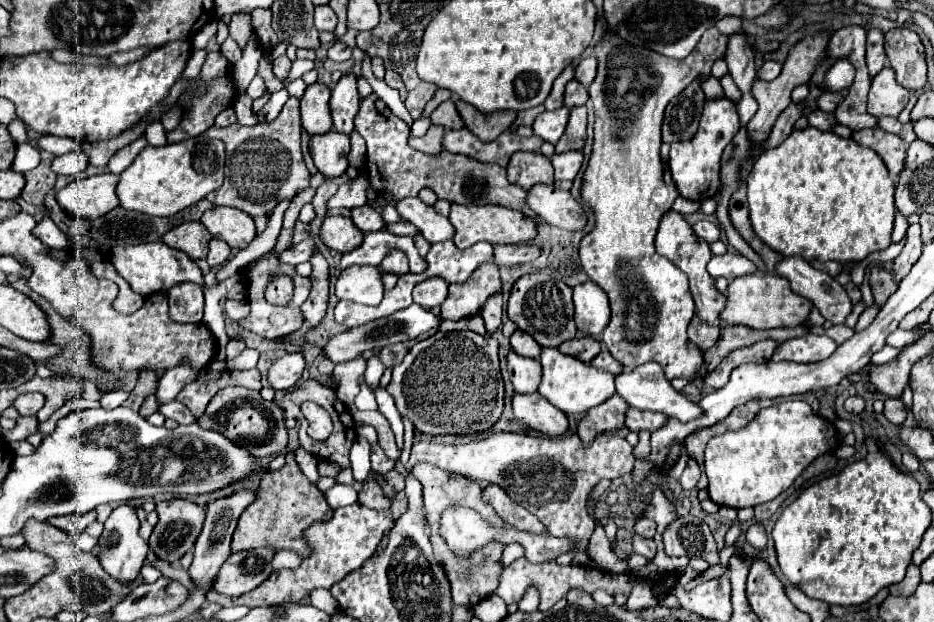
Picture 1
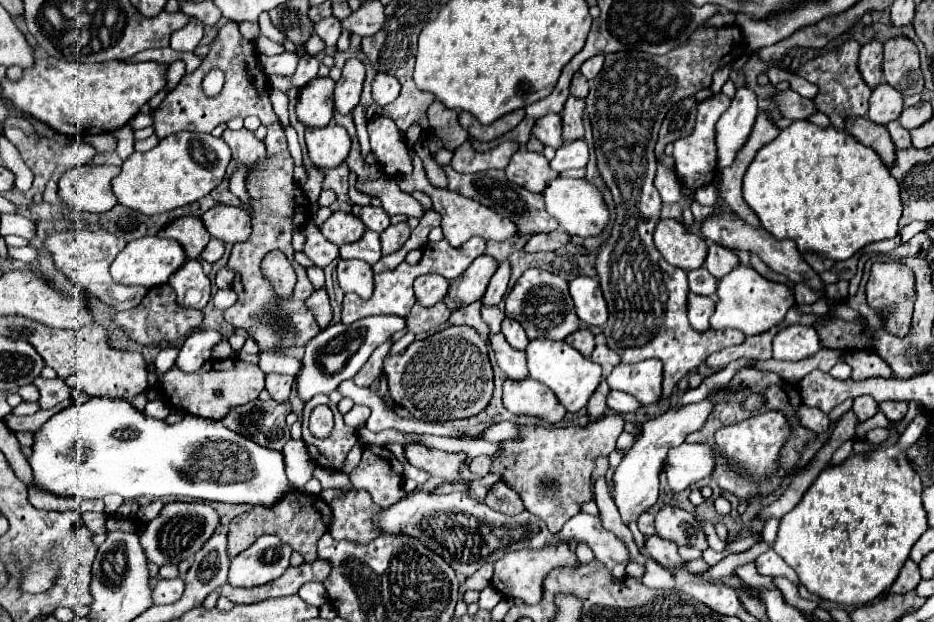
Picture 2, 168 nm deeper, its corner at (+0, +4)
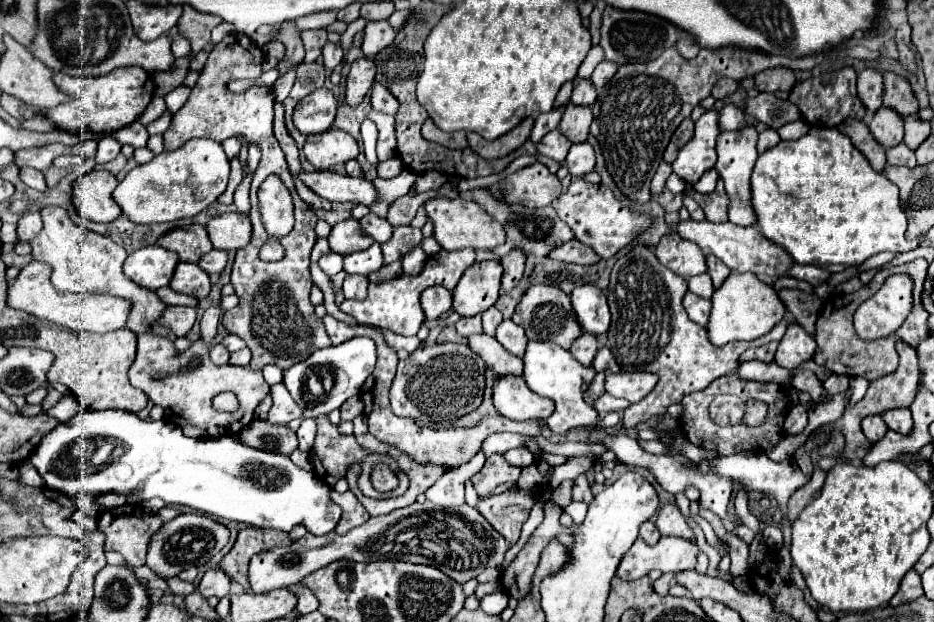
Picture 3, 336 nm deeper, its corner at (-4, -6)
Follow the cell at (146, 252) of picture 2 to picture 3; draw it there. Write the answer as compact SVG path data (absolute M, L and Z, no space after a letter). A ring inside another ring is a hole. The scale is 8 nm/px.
M155 244L131 252L123 264L123 272L135 284L155 292L161 286L169 286L177 264L179 256L175 256L175 252Z

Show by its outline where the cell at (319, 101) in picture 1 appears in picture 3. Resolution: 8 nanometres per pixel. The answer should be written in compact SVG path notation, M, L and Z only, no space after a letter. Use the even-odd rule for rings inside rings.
M319 88L297 104L293 122L297 130L305 136L327 132L333 126L335 112L337 112L337 98L333 96L331 90Z

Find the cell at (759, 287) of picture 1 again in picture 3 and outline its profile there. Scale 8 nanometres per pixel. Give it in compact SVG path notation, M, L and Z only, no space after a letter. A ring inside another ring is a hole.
M733 272L723 282L723 286L715 290L711 302L713 310L707 324L707 332L715 346L723 346L733 340L755 340L767 334L787 314L787 308L773 290L773 286L761 282L755 274Z

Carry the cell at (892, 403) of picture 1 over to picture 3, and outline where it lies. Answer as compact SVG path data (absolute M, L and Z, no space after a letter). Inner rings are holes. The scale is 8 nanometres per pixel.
M893 408L893 410L887 410L887 412L881 414L881 418L895 432L901 432L901 434L909 434L911 432L913 418L911 418L909 408Z

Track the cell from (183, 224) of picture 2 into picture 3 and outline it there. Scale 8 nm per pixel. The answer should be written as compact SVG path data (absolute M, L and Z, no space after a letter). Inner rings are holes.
M189 224L185 228L175 228L167 232L165 236L161 236L157 244L167 250L177 252L181 262L193 262L193 264L197 264L213 248L207 236L207 230L201 224Z

